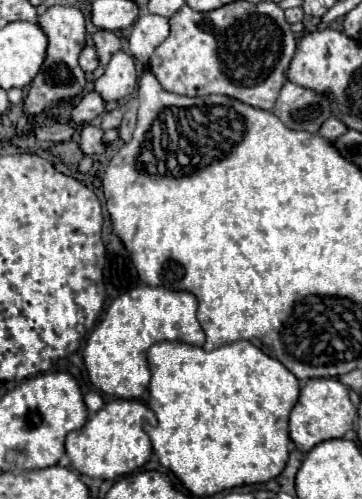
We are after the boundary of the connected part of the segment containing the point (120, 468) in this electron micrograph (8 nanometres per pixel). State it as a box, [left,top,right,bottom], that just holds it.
[66,398,156,480]

